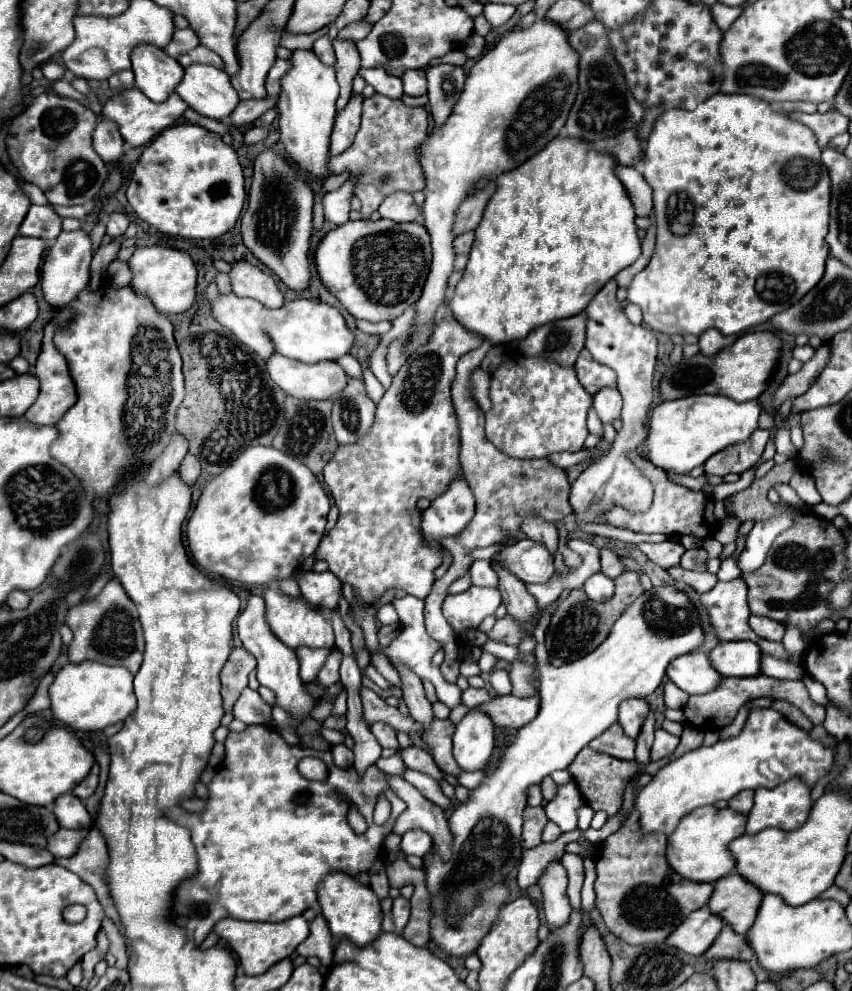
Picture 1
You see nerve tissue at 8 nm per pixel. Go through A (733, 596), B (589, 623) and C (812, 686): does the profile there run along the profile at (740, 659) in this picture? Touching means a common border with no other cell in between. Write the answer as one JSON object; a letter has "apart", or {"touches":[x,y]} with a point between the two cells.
{"A":{"touches":[743,640]},"B":"apart","C":"apart"}

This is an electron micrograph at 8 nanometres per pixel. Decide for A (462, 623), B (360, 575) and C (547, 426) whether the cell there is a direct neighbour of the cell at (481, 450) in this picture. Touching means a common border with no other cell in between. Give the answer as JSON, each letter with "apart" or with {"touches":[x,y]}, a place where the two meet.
{"A":{"touches":[446,620]},"B":{"touches":[454,407]},"C":{"touches":[502,450]}}

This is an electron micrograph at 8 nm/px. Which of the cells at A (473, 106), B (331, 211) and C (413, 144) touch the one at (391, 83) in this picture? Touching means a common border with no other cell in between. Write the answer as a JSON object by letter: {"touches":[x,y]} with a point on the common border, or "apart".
{"A":"apart","B":"apart","C":{"touches":[387,96]}}

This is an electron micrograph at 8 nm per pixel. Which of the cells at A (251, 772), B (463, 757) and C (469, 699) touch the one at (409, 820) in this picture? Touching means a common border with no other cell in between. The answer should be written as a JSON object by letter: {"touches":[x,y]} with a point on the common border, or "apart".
{"A":{"touches":[399,797]},"B":"apart","C":"apart"}

